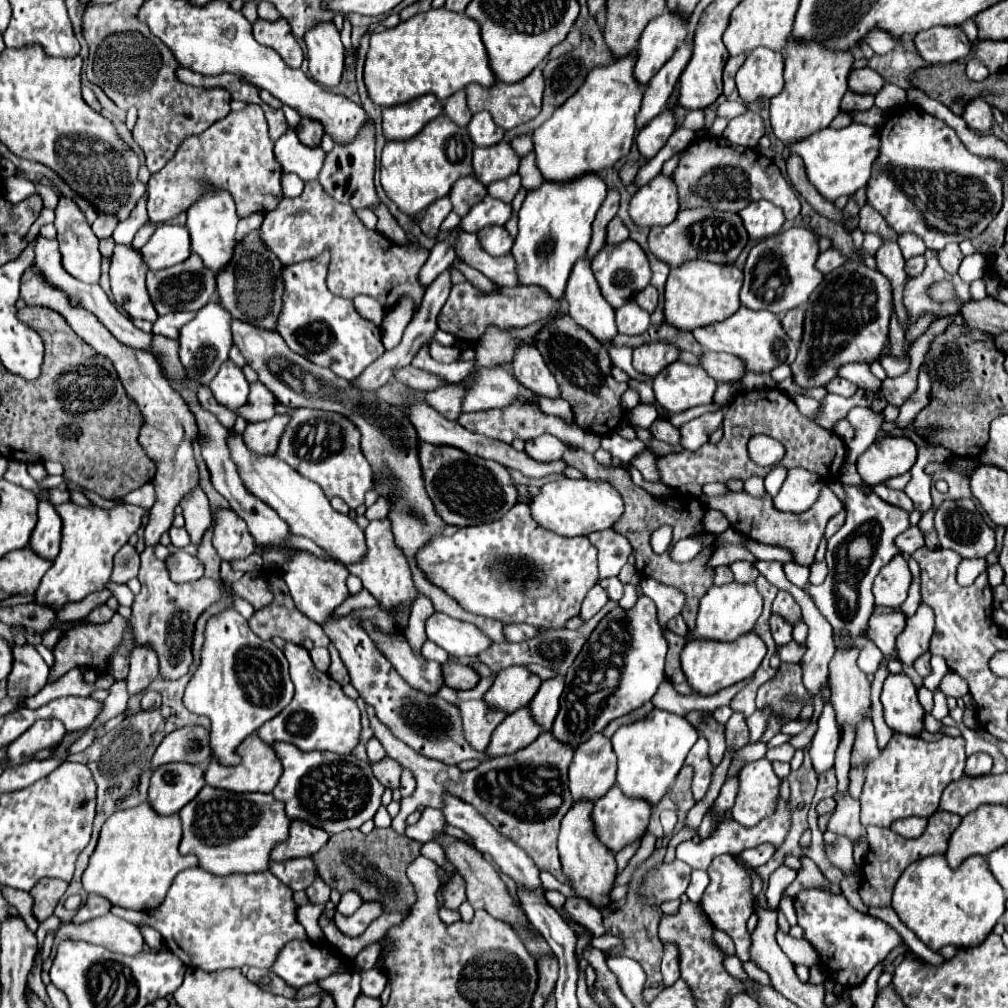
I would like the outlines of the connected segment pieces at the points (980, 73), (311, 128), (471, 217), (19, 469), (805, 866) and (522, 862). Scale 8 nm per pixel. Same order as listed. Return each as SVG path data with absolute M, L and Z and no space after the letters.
M969 60L966 65L966 74L971 78L973 81L982 81L989 76L989 70L985 66L985 64L981 64L979 60Z
M301 118L299 126L297 126L297 136L305 146L319 146L321 144L321 124L313 122L313 118Z
M485 196L483 202L475 204L469 214L461 219L461 228L465 232L477 233L485 226L505 226L507 220L511 218L513 208L501 200L495 200L491 196Z
M10 460L4 479L33 491L37 498L40 499L41 489L37 482L29 475L26 463Z
M801 856L799 860L801 860L799 874L797 874L797 878L795 878L795 880L787 886L787 890L785 890L791 898L795 898L795 894L797 894L799 890L811 888L811 886L825 886L825 888L829 888L831 892L841 892L837 884L831 884L831 882L825 880L825 876L821 874L821 870L817 868L817 864L815 864L811 858Z
M443 792L443 808L441 808L445 820L451 824L451 826L457 826L461 828L471 840L473 840L473 846L481 852L481 854L487 854L491 856L491 860L497 864L497 868L507 874L509 878L513 878L517 884L521 886L529 886L529 890L537 890L537 888L543 888L541 880L539 880L539 870L537 866L533 864L533 860L525 854L525 850L521 850L519 846L515 846L509 838L501 836L473 806L469 806L467 802L461 802L461 798L453 798L453 794L449 792Z

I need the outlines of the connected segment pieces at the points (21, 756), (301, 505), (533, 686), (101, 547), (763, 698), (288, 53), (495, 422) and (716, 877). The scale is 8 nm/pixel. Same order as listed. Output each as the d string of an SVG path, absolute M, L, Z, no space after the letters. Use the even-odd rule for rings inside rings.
M37 720L25 734L15 738L13 744L7 746L5 762L1 762L1 768L17 768L21 764L27 764L35 758L37 750L49 750L55 748L65 736L65 726L57 720Z
M233 428L229 430L229 454L233 454L237 470L241 470L241 478L245 478L249 492L263 502L269 502L269 506L289 524L289 530L293 530L293 534L301 534L313 540L319 548L325 550L327 556L343 564L355 564L365 558L365 534L359 524L347 514L333 510L329 498L325 498L325 492L313 480L297 474L297 470L293 470L287 462L281 462L281 458L277 458L275 454L257 458L257 454L253 454L253 450L249 450L245 442L241 442L241 434L237 434Z
M509 666L497 674L493 686L485 692L483 702L487 702L491 710L511 714L527 706L531 698L537 694L539 686L539 676L531 674L525 666Z
M67 502L67 504L57 504L55 510L63 520L61 552L53 560L51 570L43 576L41 586L35 592L35 604L61 610L69 602L79 602L87 594L107 588L113 574L113 556L129 540L129 536L137 532L143 508L125 504L125 506L115 506L111 510L103 510L97 506L83 508L73 502Z
M783 662L777 674L771 678L771 682L765 682L757 692L757 708L773 706L773 710L779 710L783 714L783 724L797 720L803 702L811 698L811 692L803 684L803 668L801 664L789 664ZM787 696L797 696L797 702L789 702Z
M257 18L253 22L253 36L259 44L271 46L291 68L301 68L303 62L303 50L297 38L291 32L289 22L285 18L277 18L275 22Z
M517 398L517 402L505 406L505 410L485 410L485 412L461 412L461 418L457 418L457 422L477 434L483 434L487 438L493 440L501 440L507 444L511 444L515 438L524 441L537 438L541 434L551 434L559 438L563 442L567 442L569 446L574 446L595 454L601 448L601 442L597 438L597 434L589 434L587 430L583 430L581 426L577 426L575 418L571 422L565 422L561 416L553 416L553 414L545 414L539 406L533 406L533 402L521 402L521 398Z
M725 854L725 856L717 856L711 866L709 866L709 878L711 884L707 886L703 898L701 898L701 908L703 912L709 916L709 920L713 922L715 928L727 932L737 948L737 958L741 962L749 960L749 946L751 946L751 934L747 932L747 920L753 914L753 904L751 904L751 894L749 894L749 878L747 872L741 870L733 856Z

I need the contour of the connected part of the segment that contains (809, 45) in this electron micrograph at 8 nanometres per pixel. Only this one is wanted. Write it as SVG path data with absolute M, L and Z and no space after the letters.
M789 36L785 48L785 88L771 100L771 126L785 144L809 138L813 132L827 128L839 114L839 102L847 92L847 76L855 62L851 50L829 50L817 40L795 40Z

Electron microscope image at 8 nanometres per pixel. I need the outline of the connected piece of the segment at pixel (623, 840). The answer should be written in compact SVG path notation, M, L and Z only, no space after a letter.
M613 786L601 800L597 800L593 804L595 834L597 834L599 842L603 846L607 846L607 850L611 850L613 854L617 854L625 846L643 838L643 834L647 832L647 826L649 826L649 816L651 816L651 806L647 802L637 800L637 798L625 798L625 794L621 794L621 790L617 786Z

